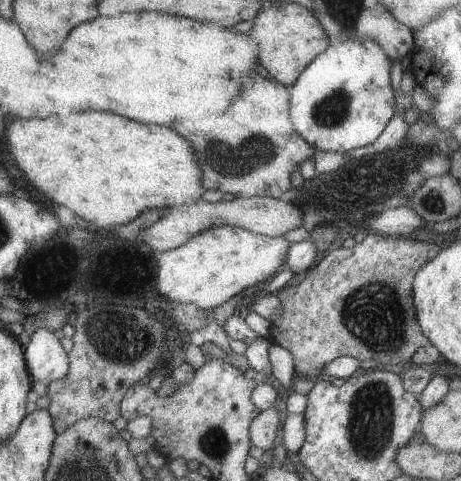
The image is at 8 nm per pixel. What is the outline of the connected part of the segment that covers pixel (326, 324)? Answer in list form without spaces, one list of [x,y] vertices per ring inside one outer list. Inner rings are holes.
[[[371,232],[365,233],[363,240],[353,248],[340,247],[327,252],[317,264],[305,270],[301,282],[275,292],[281,304],[281,316],[270,321],[268,340],[293,356],[295,376],[306,379],[318,379],[321,368],[341,356],[359,361],[373,359],[383,369],[386,366],[403,368],[410,365],[411,354],[428,344],[415,317],[411,294],[413,276],[437,252],[435,244]]]

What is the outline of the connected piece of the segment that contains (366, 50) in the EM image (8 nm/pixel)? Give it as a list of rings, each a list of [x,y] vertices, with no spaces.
[[[368,40],[333,41],[300,74],[289,90],[289,122],[293,130],[314,151],[345,153],[367,146],[383,132],[394,116],[394,97],[389,69],[391,61],[375,42]]]

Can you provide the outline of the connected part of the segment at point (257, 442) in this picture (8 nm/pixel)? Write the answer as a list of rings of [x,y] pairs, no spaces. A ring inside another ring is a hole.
[[[275,404],[269,408],[261,410],[259,414],[251,420],[248,429],[248,436],[251,446],[263,450],[265,453],[273,450],[273,442],[280,431],[279,413]]]

